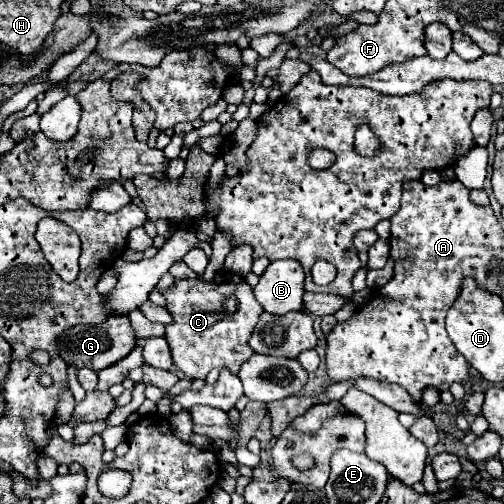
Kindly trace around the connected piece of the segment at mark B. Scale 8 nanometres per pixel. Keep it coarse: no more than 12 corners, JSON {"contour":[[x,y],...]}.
{"contour":[[274,260],[254,288],[270,314],[302,310],[304,270]]}

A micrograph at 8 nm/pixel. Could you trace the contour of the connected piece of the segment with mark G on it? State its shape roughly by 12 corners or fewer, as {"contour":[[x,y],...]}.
{"contour":[[128,316],[58,336],[68,366],[94,372],[136,346]]}

